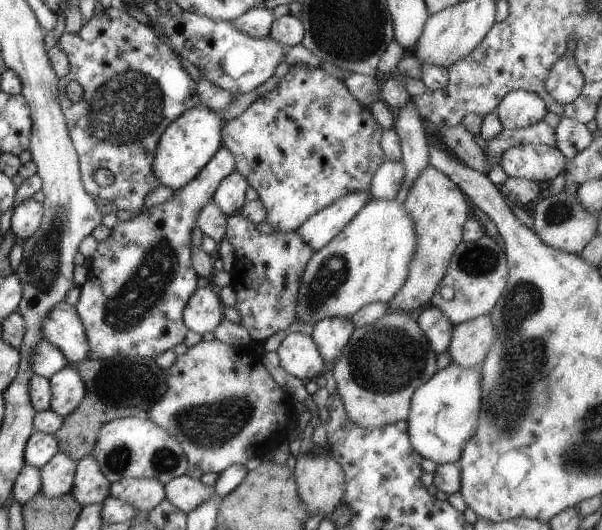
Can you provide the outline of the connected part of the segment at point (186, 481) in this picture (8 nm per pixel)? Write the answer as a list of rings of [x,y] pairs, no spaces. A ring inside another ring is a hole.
[[[186,475],[174,478],[165,486],[166,499],[187,514],[216,496],[215,486],[206,486],[201,480]]]

